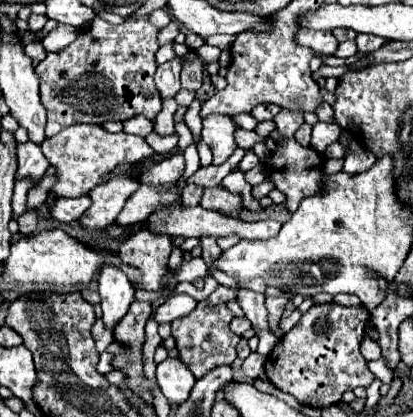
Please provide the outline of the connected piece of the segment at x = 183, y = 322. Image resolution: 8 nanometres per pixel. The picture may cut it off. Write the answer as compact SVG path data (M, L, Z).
M199 301L197 307L193 309L193 313L189 313L187 317L175 319L171 323L173 337L177 341L177 351L181 355L181 361L189 365L189 369L195 373L197 379L201 379L213 367L231 365L235 361L239 337L229 329L229 321L231 319L233 319L233 315L225 307L225 303L213 307L213 305L205 303L205 301Z

